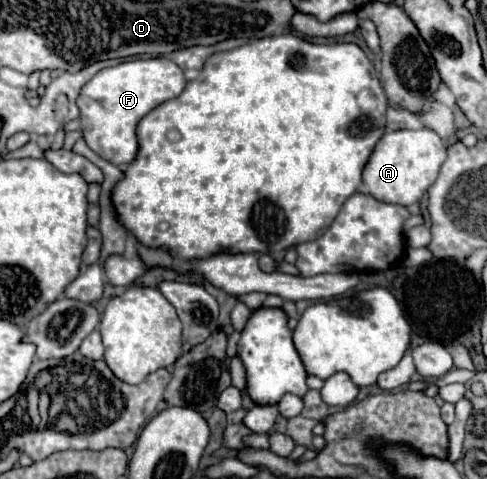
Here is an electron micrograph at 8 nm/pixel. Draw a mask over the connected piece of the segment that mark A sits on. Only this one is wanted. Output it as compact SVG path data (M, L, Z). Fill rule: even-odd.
M400 129L382 135L374 147L366 167L364 185L372 197L378 201L388 201L396 205L412 205L420 201L426 189L434 183L440 165L446 159L446 143L432 129Z

